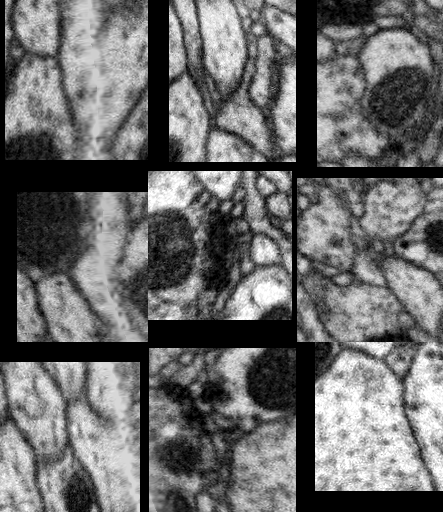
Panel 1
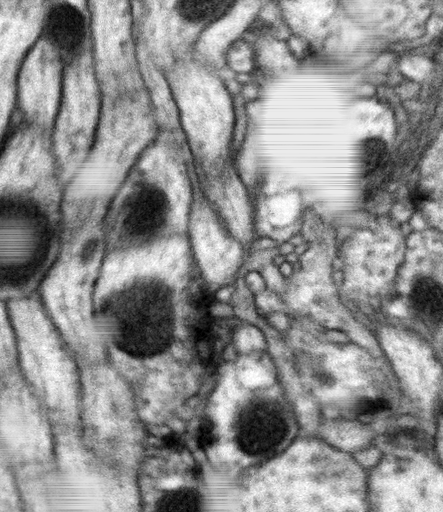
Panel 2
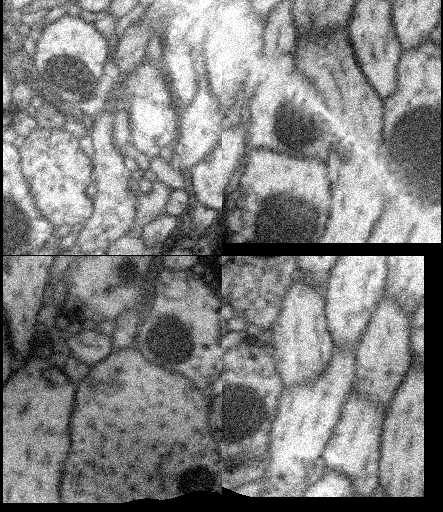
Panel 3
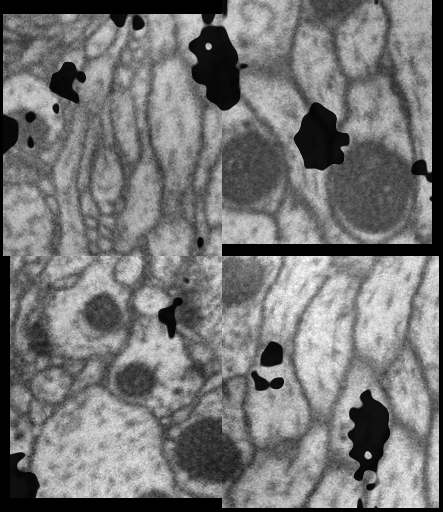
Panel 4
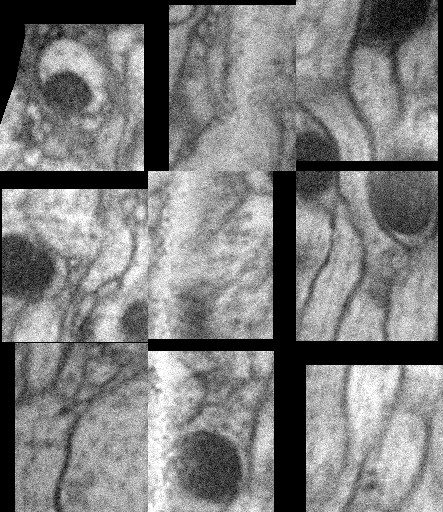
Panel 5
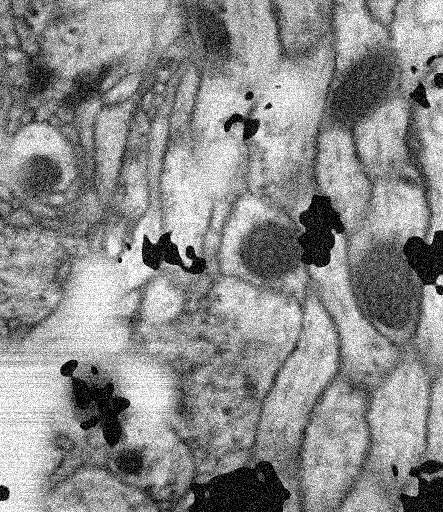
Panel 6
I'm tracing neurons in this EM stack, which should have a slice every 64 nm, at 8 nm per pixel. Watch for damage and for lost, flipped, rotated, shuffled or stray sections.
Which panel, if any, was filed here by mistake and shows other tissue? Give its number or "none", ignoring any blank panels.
none

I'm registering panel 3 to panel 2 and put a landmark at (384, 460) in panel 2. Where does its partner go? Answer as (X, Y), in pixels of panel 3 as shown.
(62, 370)

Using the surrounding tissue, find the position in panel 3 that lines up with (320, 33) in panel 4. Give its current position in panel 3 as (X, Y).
(377, 15)

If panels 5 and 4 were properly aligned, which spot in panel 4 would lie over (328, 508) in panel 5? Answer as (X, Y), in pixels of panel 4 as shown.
(301, 483)

